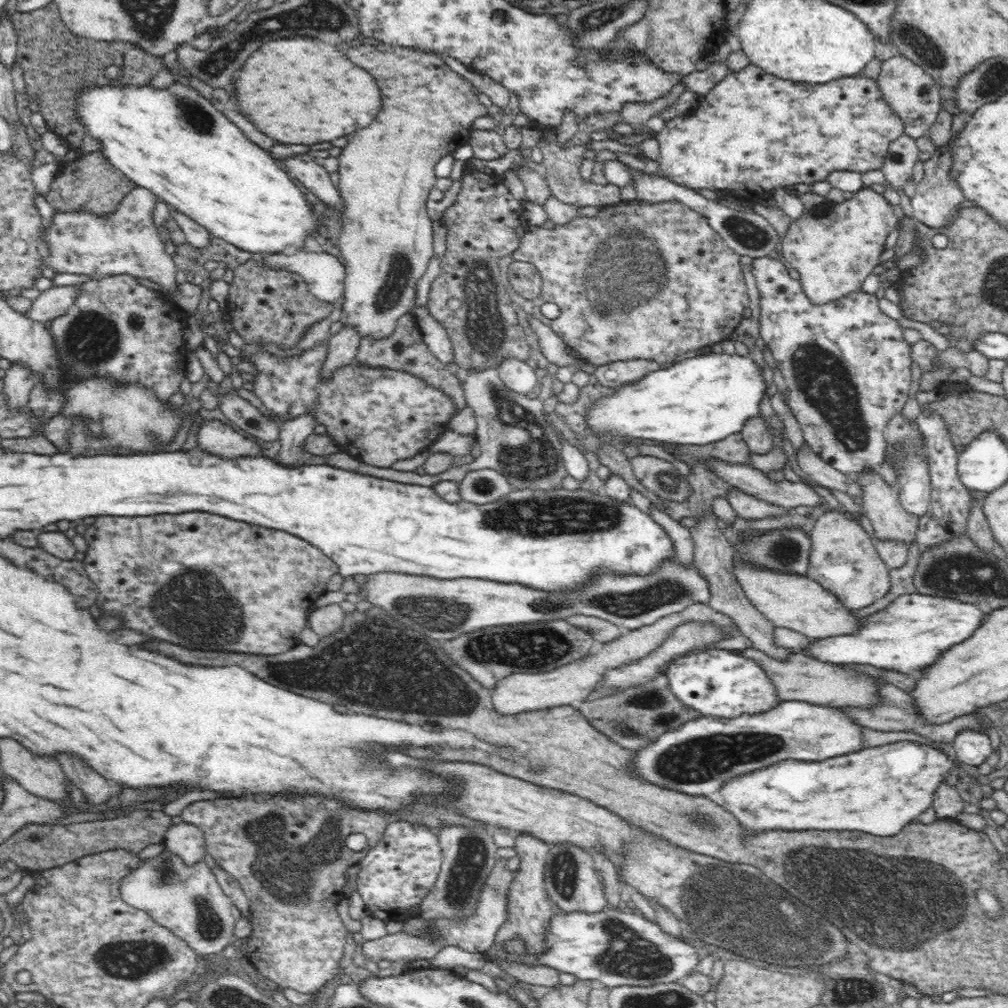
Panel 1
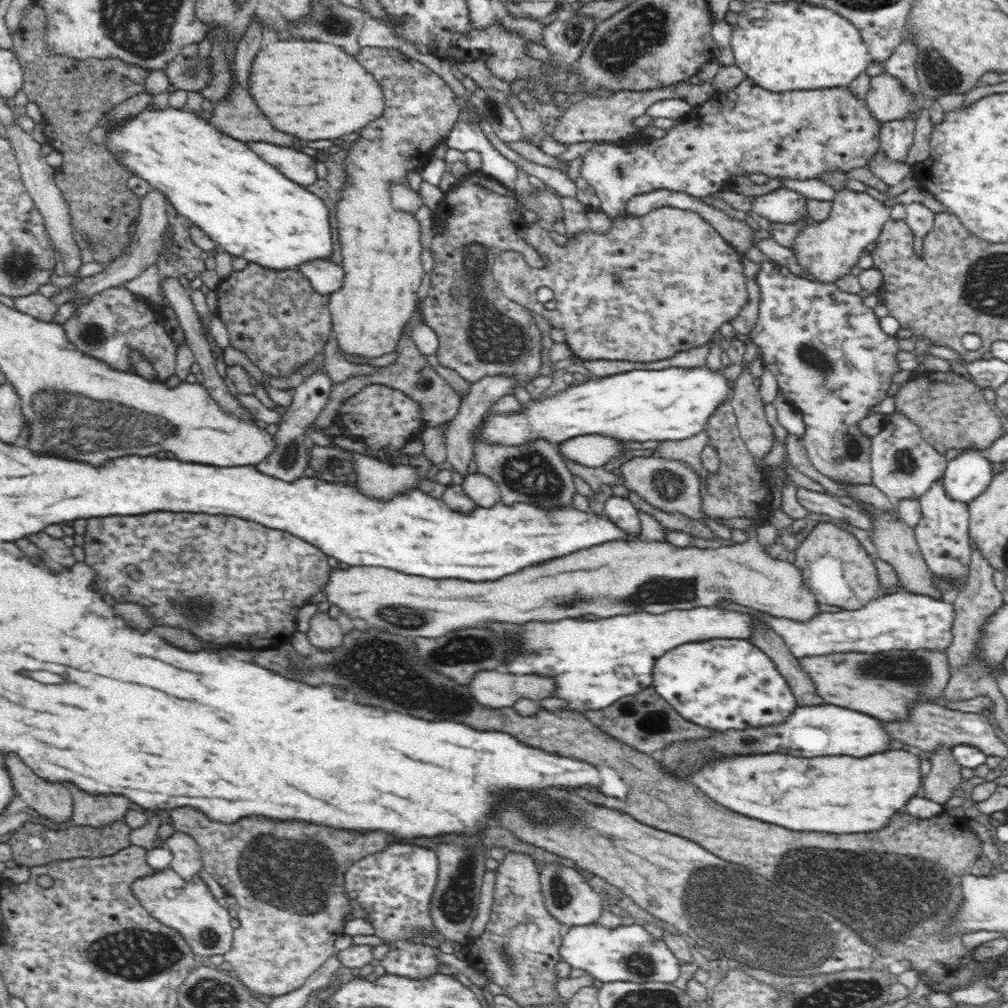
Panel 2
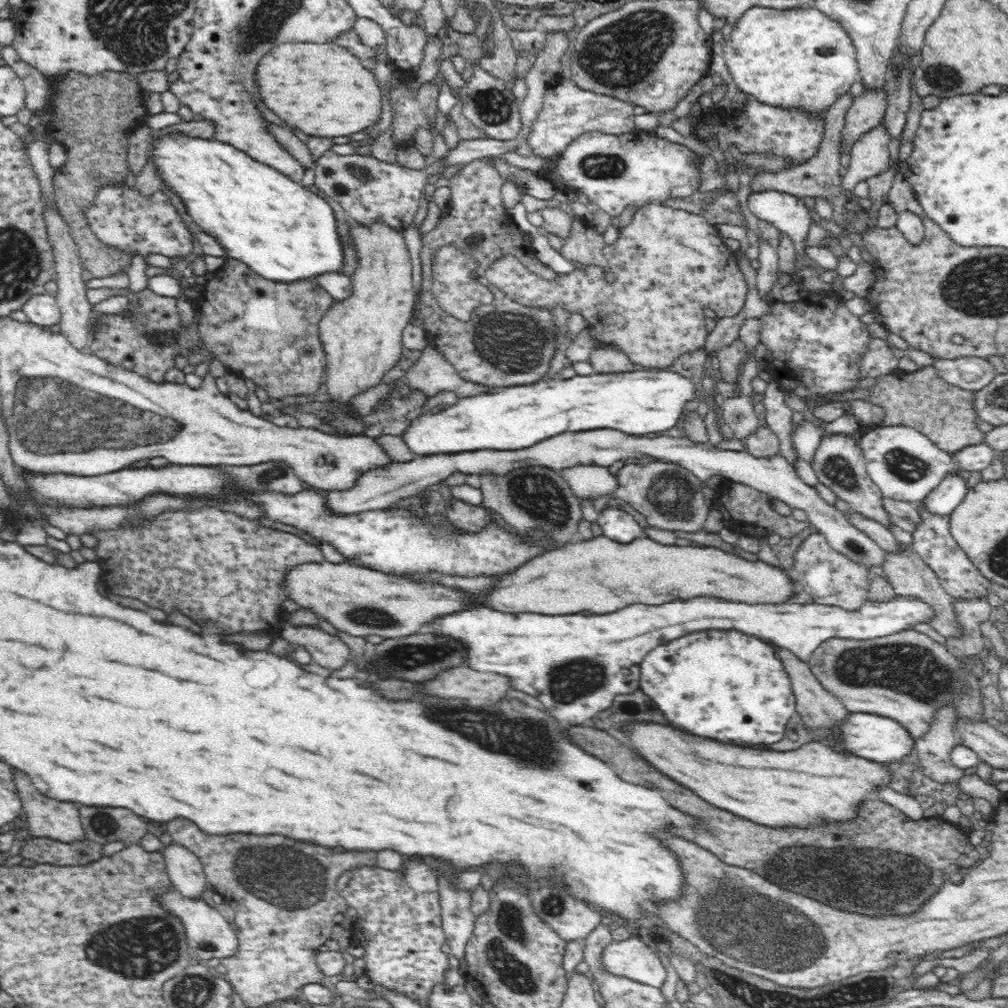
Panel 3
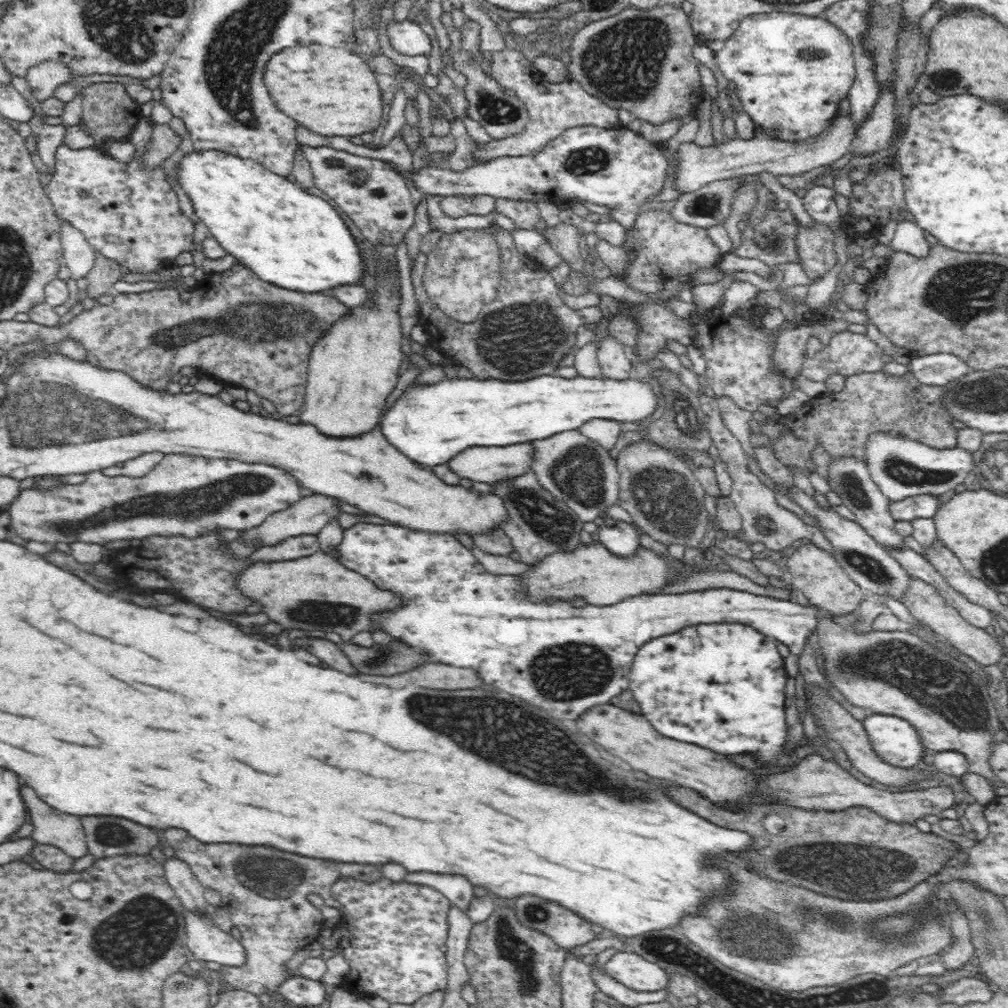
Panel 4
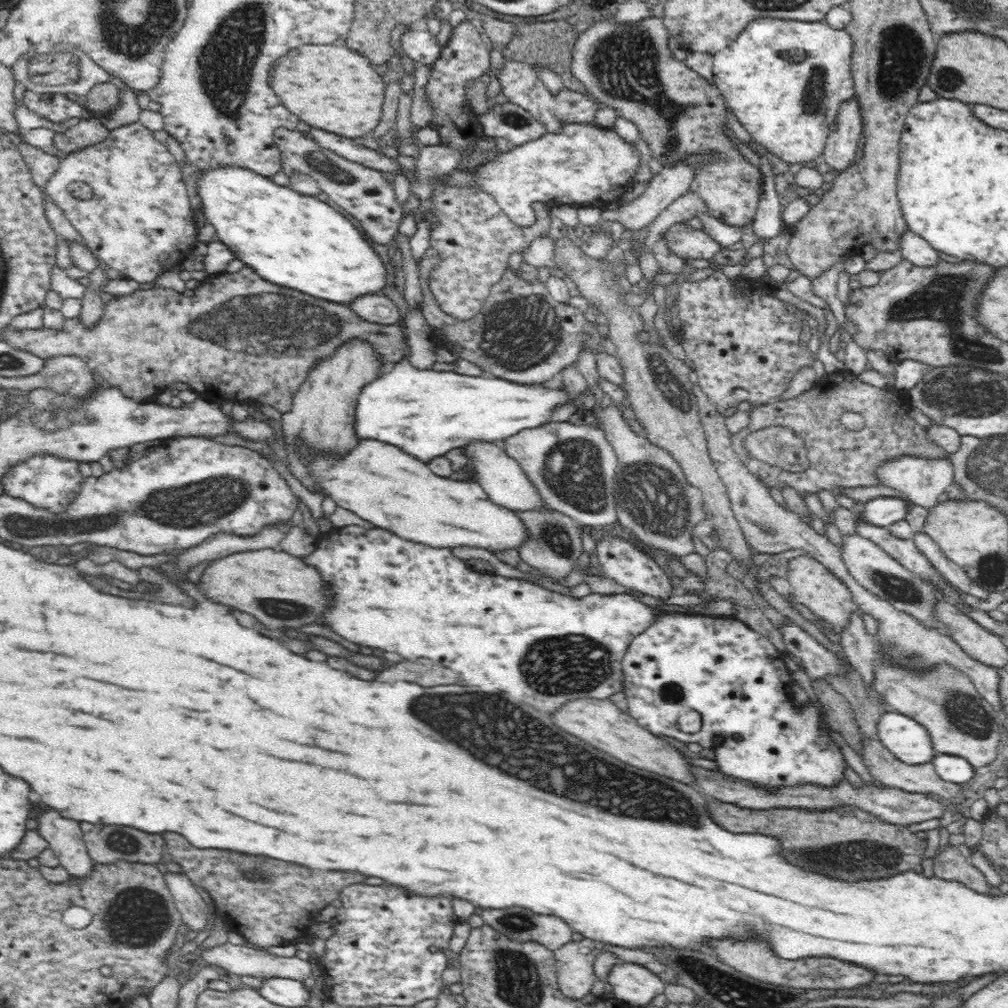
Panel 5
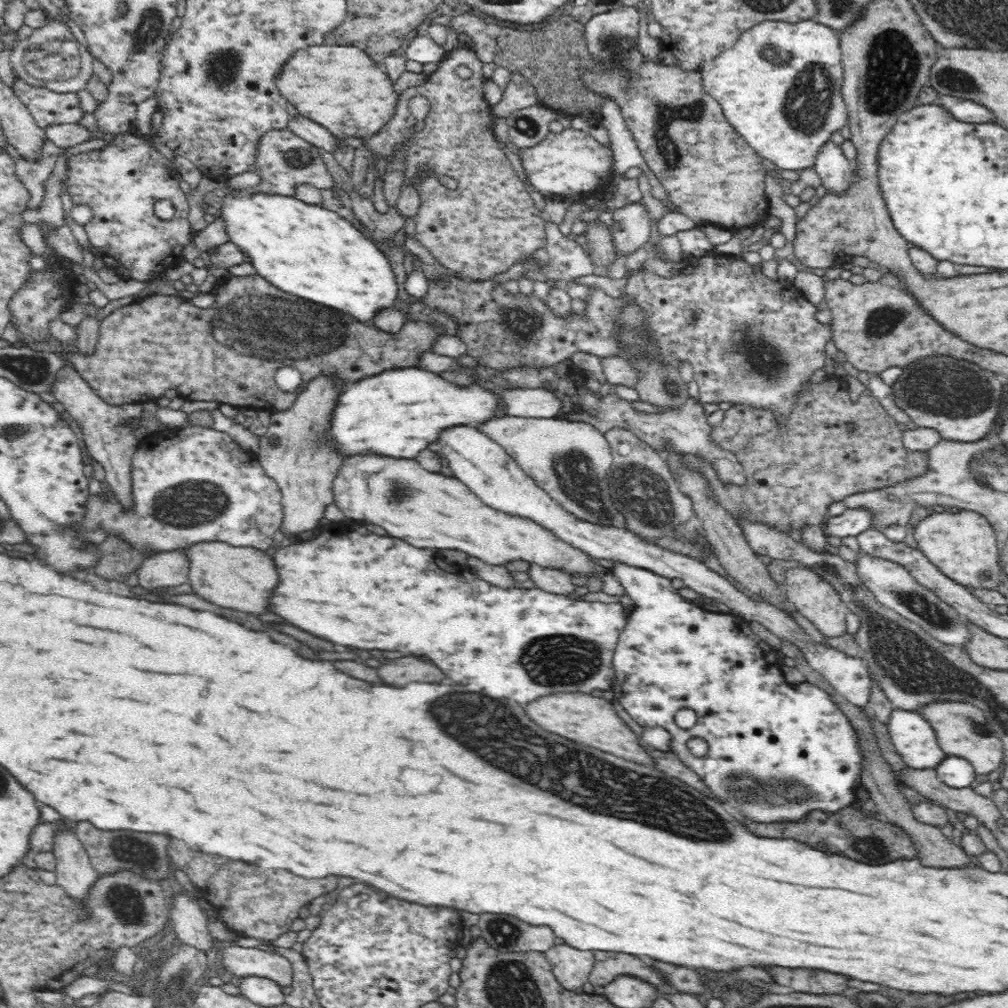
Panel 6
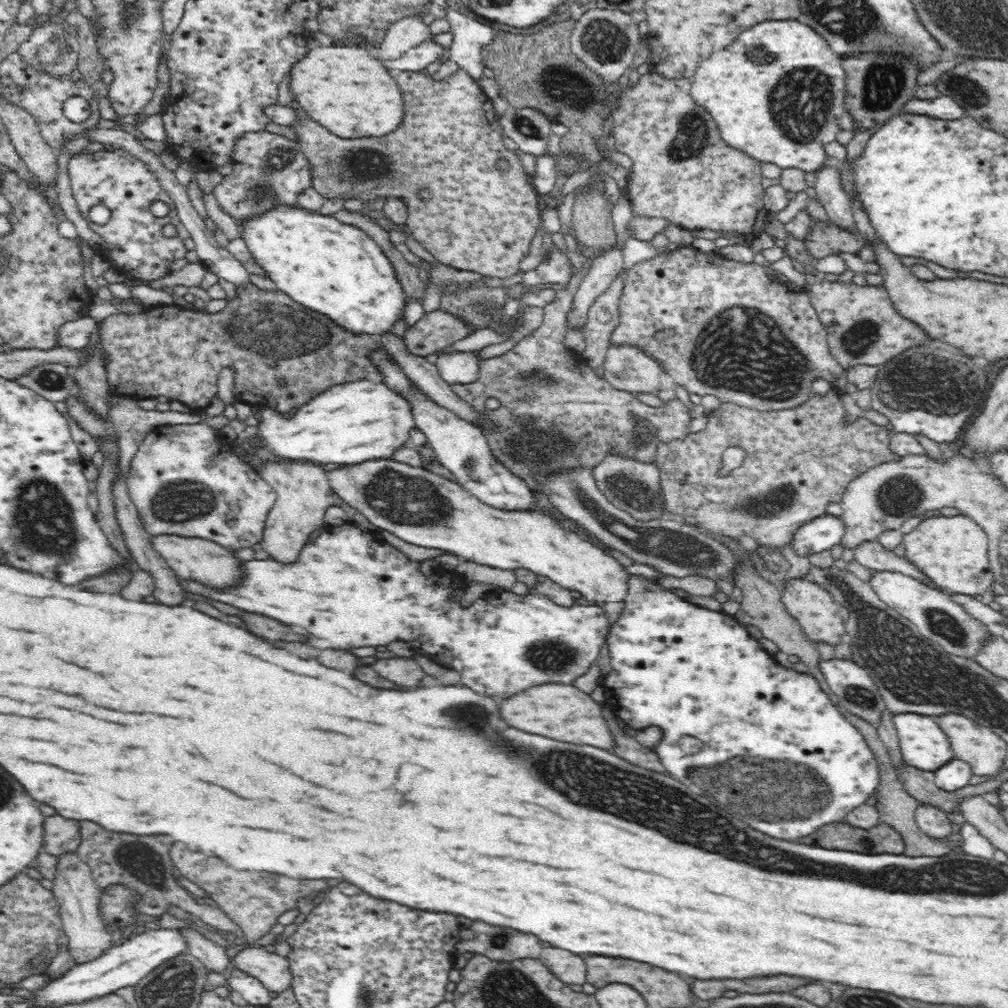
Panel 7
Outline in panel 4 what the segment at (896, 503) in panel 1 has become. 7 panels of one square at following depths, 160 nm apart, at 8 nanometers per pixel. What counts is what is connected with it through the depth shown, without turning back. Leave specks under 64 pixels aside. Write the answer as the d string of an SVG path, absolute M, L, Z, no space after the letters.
M908 576L908 588L900 594L900 601L908 609L912 617L918 619L925 626L933 630L946 643L956 647L961 653L970 657L981 666L996 664L1003 655L1003 645L999 639L992 638L988 632L982 628L972 627L949 602L939 593L939 590L916 578Z

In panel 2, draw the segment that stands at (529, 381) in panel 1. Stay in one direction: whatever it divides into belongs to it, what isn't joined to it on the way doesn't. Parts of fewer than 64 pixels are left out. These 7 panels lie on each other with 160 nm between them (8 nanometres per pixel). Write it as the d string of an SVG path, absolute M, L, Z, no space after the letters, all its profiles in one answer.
M498 374L498 376L488 376L481 378L478 382L472 383L470 393L461 402L460 412L456 414L456 418L452 419L444 430L444 444L447 450L447 460L452 464L453 470L466 475L468 464L472 462L475 453L473 438L471 434L473 430L482 422L484 414L487 414L490 402L496 402L500 396L512 395L515 389L520 387L519 380L515 374Z

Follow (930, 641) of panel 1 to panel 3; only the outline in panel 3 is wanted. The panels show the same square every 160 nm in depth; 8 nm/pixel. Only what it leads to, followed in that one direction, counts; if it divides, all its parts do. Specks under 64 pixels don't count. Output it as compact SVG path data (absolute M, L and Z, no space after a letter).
M700 595L691 599L675 599L660 606L648 606L646 603L632 603L612 614L566 614L566 616L544 616L544 614L502 614L490 608L474 608L468 612L452 614L436 620L430 628L434 634L446 634L458 638L468 648L468 666L470 669L508 676L512 688L532 694L538 698L548 713L566 724L582 724L584 720L608 708L619 695L632 694L640 689L640 663L658 646L688 634L706 632L706 630L736 630L755 636L780 649L787 649L798 660L807 662L812 654L824 642L834 638L844 640L872 640L892 634L900 634L921 624L932 626L936 612L921 598L896 596L888 602L866 601L859 610L848 611L836 606L798 603L744 603L728 601L724 598L704 597Z

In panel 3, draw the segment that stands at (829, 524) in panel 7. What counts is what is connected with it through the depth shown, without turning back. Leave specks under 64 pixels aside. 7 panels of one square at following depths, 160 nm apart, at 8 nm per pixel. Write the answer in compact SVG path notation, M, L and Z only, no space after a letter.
M950 472L930 491L923 500L923 506L933 514L952 514L969 491L968 481L959 472Z

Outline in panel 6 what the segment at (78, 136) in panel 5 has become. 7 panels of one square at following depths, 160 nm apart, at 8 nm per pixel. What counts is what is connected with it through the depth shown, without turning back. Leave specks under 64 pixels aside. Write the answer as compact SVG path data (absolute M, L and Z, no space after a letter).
M45 138L42 157L38 159L26 159L24 157L14 156L15 170L21 184L26 186L29 192L30 209L38 209L44 199L46 182L51 174L51 168L60 156L62 149L54 145L50 139Z

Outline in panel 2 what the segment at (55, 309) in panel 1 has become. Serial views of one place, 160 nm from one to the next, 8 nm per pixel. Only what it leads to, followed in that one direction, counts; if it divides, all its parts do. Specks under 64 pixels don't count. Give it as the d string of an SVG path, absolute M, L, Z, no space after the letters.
M152 189L150 194L146 194L142 200L139 200L141 205L140 215L137 216L133 230L133 241L127 250L126 257L116 258L115 262L109 264L106 272L100 272L95 276L83 278L76 284L68 288L60 288L56 294L48 296L52 303L60 306L68 302L73 302L80 298L92 298L96 293L110 288L110 286L122 286L128 280L134 280L141 276L150 266L156 265L158 257L164 252L164 234L166 234L166 226L169 225L166 217L166 198L158 190Z

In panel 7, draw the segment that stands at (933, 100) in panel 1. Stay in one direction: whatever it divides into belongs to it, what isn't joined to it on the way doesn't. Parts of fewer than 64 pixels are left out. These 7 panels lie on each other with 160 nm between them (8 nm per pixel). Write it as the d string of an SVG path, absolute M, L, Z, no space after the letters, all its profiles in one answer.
M617 243L598 256L587 270L573 296L572 310L567 314L569 328L582 326L587 321L588 308L624 270L623 248Z

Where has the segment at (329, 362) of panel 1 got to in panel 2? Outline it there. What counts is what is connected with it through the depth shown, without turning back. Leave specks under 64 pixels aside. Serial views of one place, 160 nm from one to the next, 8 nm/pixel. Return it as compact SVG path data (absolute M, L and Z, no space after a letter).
M323 367L318 368L310 376L306 377L301 384L299 384L293 392L293 400L288 406L286 413L280 416L280 422L277 425L277 433L275 438L274 450L268 454L262 462L255 465L257 470L272 477L279 478L286 482L295 482L304 477L306 470L304 467L307 464L306 454L306 430L312 427L318 416L324 410L331 388L334 382L328 375L326 369Z

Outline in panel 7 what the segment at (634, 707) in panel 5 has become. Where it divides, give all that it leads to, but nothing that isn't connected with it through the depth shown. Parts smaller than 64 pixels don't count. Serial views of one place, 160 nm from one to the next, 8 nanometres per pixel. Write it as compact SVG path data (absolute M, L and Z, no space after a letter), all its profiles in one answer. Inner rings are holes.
M641 575L628 576L628 592L623 601L626 604L624 612L618 618L618 622L612 625L607 640L612 670L600 681L604 689L605 704L630 728L638 730L648 726L659 726L664 731L664 740L660 742L660 746L656 746L656 755L660 757L665 773L680 780L692 794L706 794L709 799L714 800L716 806L730 814L738 814L742 822L768 836L798 842L800 838L812 836L822 826L842 821L850 810L864 804L866 798L875 792L879 782L878 761L863 735L838 711L839 708L828 699L826 691L822 690L811 675L798 674L794 670L782 668L772 660L774 656L758 648L758 640L746 631L747 626L741 625L733 616L724 612L714 612L696 606L666 589L658 580L650 580ZM682 736L698 738L702 742L702 750L692 756L682 752L678 746Z

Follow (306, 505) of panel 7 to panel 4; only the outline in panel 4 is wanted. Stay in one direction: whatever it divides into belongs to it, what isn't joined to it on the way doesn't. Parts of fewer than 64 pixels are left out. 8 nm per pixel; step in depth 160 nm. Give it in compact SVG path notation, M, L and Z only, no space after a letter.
M395 254L395 268L376 270L376 284L368 291L368 300L360 306L348 307L348 313L340 317L320 336L309 358L306 388L306 410L300 416L300 423L308 423L328 437L358 437L374 430L380 412L384 410L384 400L395 390L400 372L405 367L402 355L402 337L400 311L401 299L400 269Z

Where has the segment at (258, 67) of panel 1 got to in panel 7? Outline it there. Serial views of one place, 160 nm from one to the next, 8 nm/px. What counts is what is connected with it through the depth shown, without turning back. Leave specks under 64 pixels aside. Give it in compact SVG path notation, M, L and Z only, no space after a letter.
M345 44L341 46L318 46L309 50L302 60L298 60L292 65L289 72L289 89L291 90L294 102L300 104L310 118L320 122L324 128L334 132L340 138L366 138L368 134L372 136L384 136L402 122L404 112L402 112L402 94L394 78L388 76L388 68L382 66L380 60L372 58L368 54L370 48Z

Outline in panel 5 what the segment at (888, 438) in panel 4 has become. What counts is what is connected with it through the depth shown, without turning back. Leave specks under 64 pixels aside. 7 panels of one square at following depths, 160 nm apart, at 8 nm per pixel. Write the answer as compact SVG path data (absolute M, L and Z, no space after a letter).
M948 454L944 458L923 458L920 456L896 456L876 466L878 484L898 490L905 494L913 504L931 509L938 504L940 494L944 494L953 481L953 465L948 461Z

